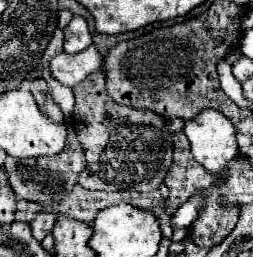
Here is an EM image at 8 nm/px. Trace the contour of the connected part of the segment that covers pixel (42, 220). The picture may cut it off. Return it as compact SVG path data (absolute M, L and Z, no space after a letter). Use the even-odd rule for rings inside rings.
M39 213L35 215L33 223L31 223L31 229L33 229L33 235L37 239L45 239L55 227L55 215L53 213Z

